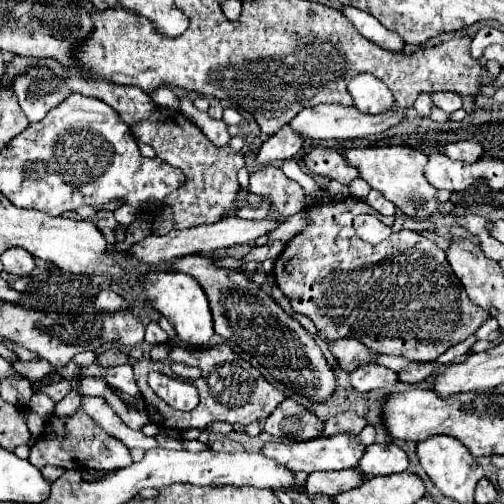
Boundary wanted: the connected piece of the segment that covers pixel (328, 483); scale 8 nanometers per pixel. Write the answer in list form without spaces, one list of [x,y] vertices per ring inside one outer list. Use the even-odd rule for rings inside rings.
[[[358,467],[344,471],[326,471],[326,473],[310,473],[304,485],[304,493],[308,497],[316,495],[338,495],[346,489],[354,489],[354,485],[362,483],[362,471]]]

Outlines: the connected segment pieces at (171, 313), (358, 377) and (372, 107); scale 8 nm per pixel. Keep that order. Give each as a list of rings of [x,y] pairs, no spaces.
[[[150,273],[144,281],[146,287],[146,299],[152,301],[156,311],[160,311],[176,329],[176,337],[182,341],[182,345],[194,345],[194,347],[206,347],[208,341],[214,335],[214,325],[212,325],[212,313],[210,313],[210,303],[200,287],[200,283],[186,275],[186,273]]]
[[[368,363],[368,365],[360,365],[352,375],[350,375],[352,387],[356,391],[372,391],[372,389],[392,389],[400,383],[398,373],[376,365],[376,363]]]
[[[362,73],[354,81],[350,81],[348,89],[356,103],[356,109],[360,109],[362,113],[378,115],[378,113],[394,109],[396,101],[392,91],[382,81],[378,81],[376,77],[368,73]]]

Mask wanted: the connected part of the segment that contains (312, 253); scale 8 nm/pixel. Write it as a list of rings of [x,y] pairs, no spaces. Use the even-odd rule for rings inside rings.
[[[354,197],[306,207],[304,229],[288,241],[282,255],[274,263],[276,285],[290,299],[296,313],[304,313],[314,321],[322,341],[334,343],[338,339],[358,337],[358,341],[378,353],[414,361],[434,361],[452,345],[474,335],[476,329],[490,319],[490,313],[478,309],[468,299],[440,247],[410,229],[394,233],[378,245],[370,245],[362,241],[352,227],[352,217],[360,213],[378,215],[368,203]]]

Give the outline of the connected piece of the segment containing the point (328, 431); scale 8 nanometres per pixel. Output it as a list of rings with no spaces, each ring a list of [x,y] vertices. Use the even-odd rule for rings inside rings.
[[[340,413],[340,415],[330,417],[324,423],[322,437],[332,437],[332,435],[338,435],[338,433],[358,435],[364,427],[366,427],[366,419],[362,419],[360,415],[356,415],[356,413]]]

